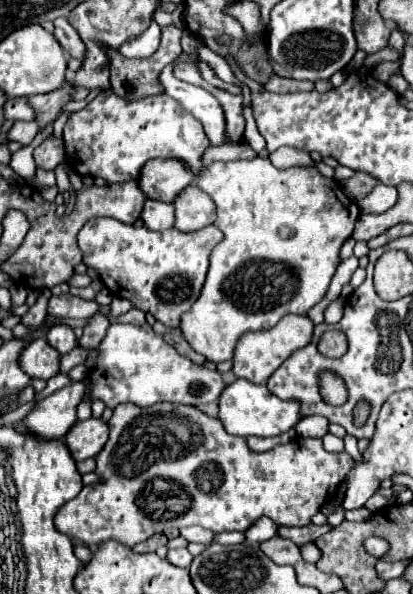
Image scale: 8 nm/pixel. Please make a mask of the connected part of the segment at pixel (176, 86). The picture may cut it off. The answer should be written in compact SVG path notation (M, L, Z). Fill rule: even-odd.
M173 63L168 64L159 75L159 83L163 85L165 93L169 93L169 97L179 101L185 111L189 111L195 119L201 121L201 125L213 145L227 143L227 137L223 135L225 123L223 123L223 109L221 109L219 101L203 87L177 79L173 75L172 65Z

